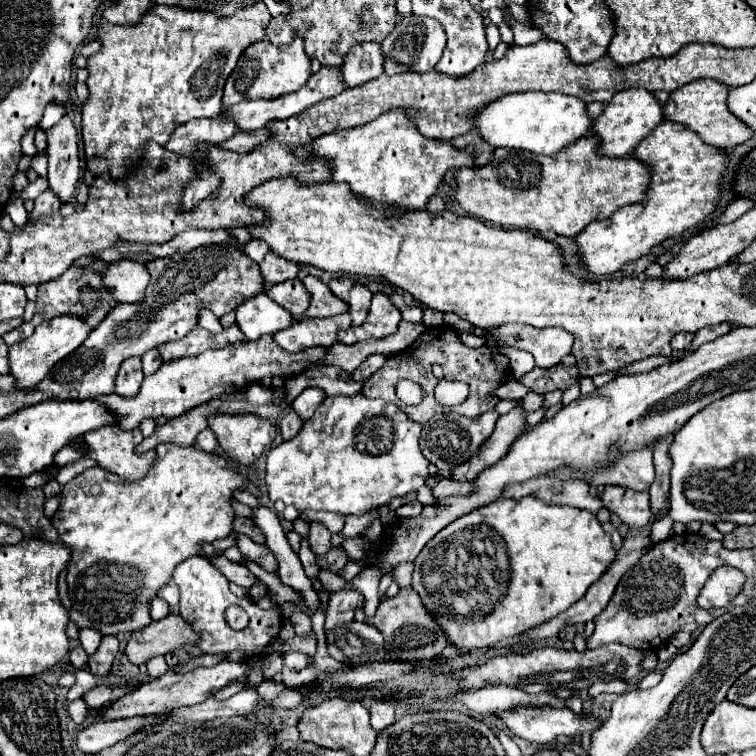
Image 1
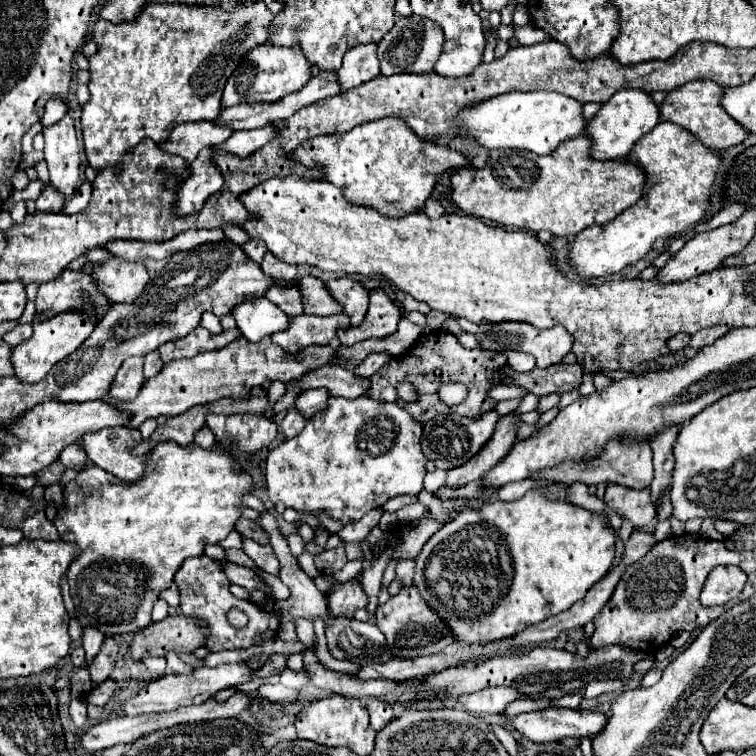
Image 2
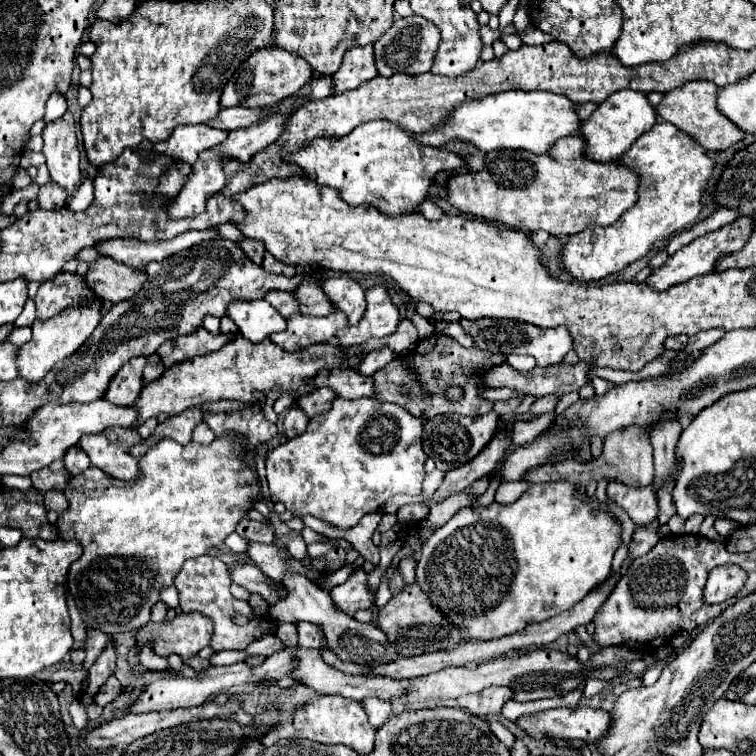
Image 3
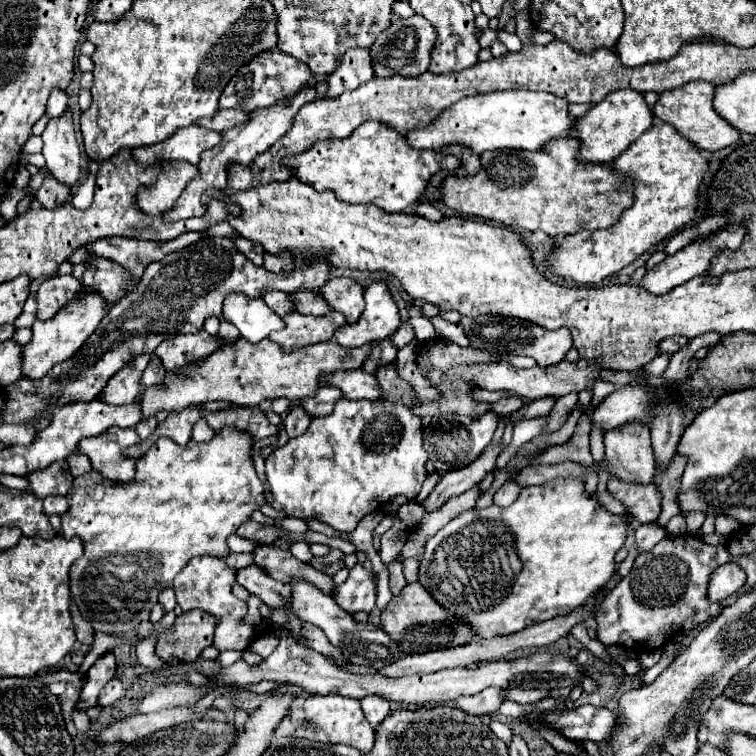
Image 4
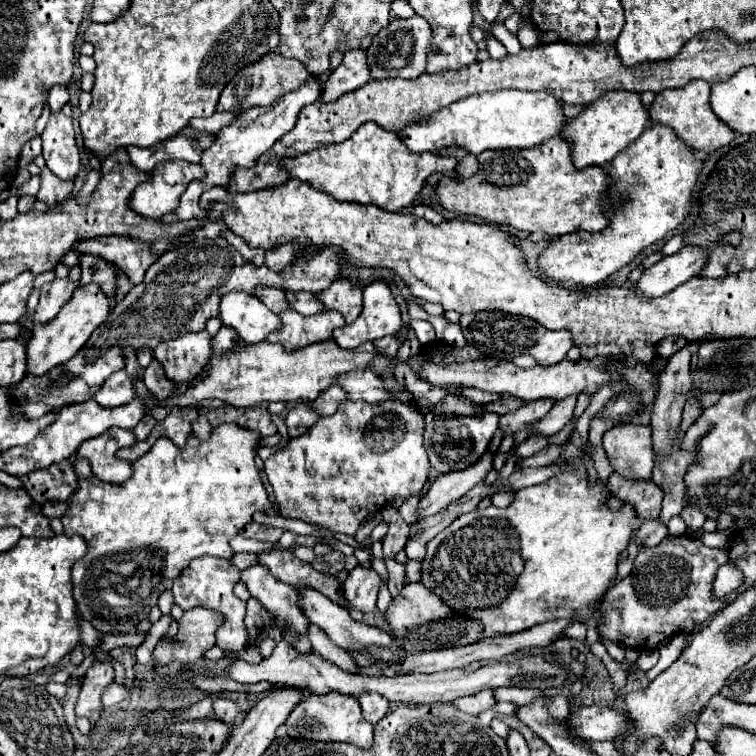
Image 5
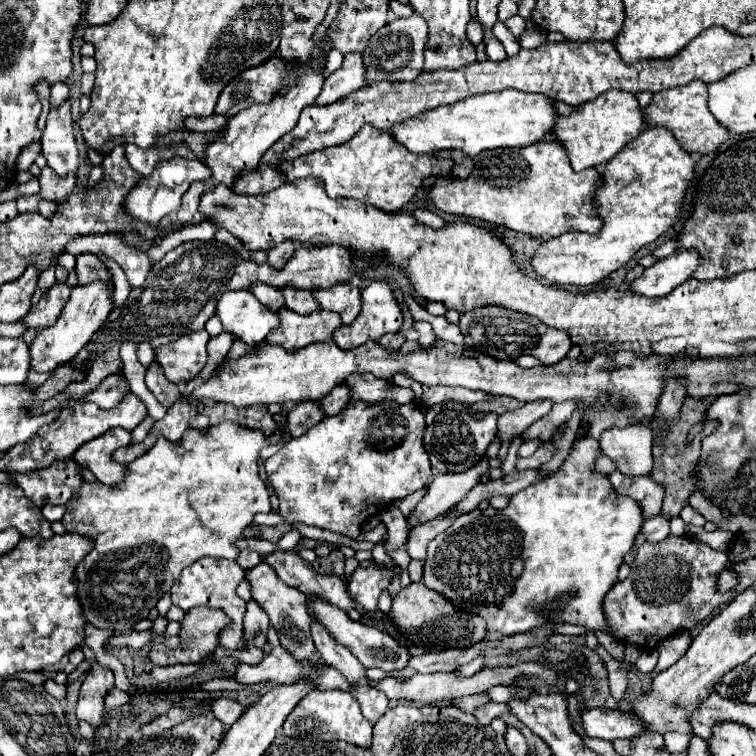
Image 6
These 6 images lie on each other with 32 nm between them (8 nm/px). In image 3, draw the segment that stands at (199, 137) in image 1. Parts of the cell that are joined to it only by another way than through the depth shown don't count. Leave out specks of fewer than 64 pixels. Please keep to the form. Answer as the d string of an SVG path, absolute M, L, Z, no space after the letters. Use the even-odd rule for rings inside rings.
M194 124L194 126L180 126L172 132L172 136L164 142L154 144L154 150L158 154L170 156L174 160L182 160L188 164L194 164L198 160L198 154L202 150L208 150L224 140L228 132L220 132L216 128L208 128L206 124Z

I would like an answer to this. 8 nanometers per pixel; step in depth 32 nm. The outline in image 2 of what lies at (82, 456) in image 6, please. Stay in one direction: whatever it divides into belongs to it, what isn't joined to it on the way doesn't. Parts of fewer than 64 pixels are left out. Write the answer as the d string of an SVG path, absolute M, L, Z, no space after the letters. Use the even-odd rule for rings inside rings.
M116 426L84 436L82 448L86 450L92 464L124 482L134 482L144 474L144 458L132 456L130 450L140 442L142 436L138 430Z

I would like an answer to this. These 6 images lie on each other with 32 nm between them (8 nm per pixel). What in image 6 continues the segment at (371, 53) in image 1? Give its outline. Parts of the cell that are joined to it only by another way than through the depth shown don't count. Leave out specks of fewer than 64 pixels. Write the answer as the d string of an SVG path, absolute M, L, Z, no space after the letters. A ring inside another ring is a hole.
M358 52L346 54L342 66L324 80L324 88L314 104L328 106L328 104L332 104L340 98L346 98L348 94L360 90L362 86L364 86L362 56Z

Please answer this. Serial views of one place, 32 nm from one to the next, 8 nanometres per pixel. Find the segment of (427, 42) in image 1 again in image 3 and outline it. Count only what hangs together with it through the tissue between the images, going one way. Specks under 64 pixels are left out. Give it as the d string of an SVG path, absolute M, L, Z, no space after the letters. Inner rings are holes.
M410 16L410 18L398 18L380 40L374 44L374 58L376 68L380 76L394 76L394 74L424 74L432 68L432 56L436 54L436 44L440 40L436 32L436 26L430 20L424 20L422 16Z

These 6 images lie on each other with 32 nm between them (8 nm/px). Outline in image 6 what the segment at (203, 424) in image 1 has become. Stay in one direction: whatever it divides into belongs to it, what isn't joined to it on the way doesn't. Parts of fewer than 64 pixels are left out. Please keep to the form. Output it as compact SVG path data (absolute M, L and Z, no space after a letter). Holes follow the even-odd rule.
M178 400L172 408L168 408L166 416L154 424L154 430L150 434L160 434L170 442L178 442L182 434L190 428L188 422L194 416L196 416L196 402ZM140 442L140 444L130 444L130 446L126 446L126 448L116 450L116 452L112 454L112 460L118 462L118 464L128 464L128 462L132 462L134 458L142 456L146 450L148 450L148 448L142 446L142 442Z

